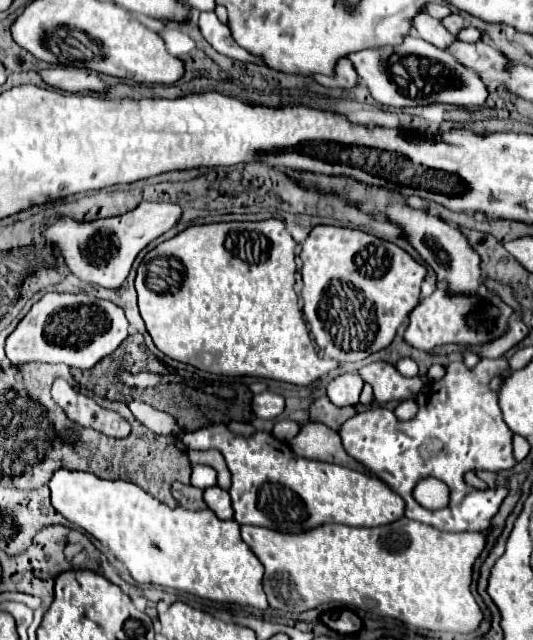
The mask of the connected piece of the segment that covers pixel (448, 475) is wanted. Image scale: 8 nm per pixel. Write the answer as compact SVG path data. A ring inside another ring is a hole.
M482 358L472 370L468 370L462 362L452 362L446 368L446 376L442 380L428 382L424 386L424 392L416 396L418 414L412 420L398 420L394 412L390 412L388 408L374 408L346 420L338 428L344 450L354 460L358 460L370 474L384 480L390 488L394 488L396 494L402 496L402 500L406 502L406 512L404 512L406 518L434 526L444 532L480 532L488 528L490 518L498 512L506 496L506 490L476 490L464 482L464 474L468 470L502 470L502 468L512 468L516 464L516 458L512 454L512 432L502 420L502 412L498 408L498 390L506 376L510 376L510 370L504 358L496 360ZM426 476L438 478L450 488L450 504L446 508L428 510L422 508L412 498L414 486L418 484L418 480Z

